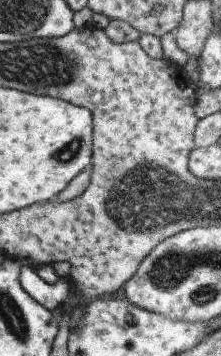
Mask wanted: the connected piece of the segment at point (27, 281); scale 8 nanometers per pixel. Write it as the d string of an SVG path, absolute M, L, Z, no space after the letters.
M27 264L21 266L18 280L21 289L49 311L60 307L69 292L67 278L59 278L54 285L49 285L34 272L33 266Z

